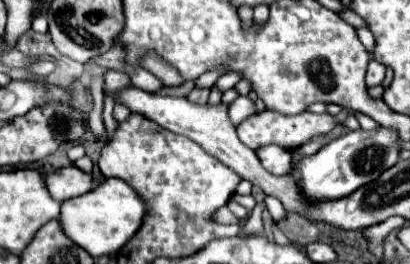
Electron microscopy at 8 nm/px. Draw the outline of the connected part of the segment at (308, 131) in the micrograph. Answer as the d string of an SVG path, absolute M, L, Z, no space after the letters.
M268 112L268 116L250 116L250 118L242 120L236 126L236 132L238 132L240 142L246 144L252 150L258 150L266 144L276 144L284 150L292 150L292 148L298 148L298 146L310 142L314 136L328 134L334 126L336 126L336 122L330 114L302 112L302 114L294 114L294 116L284 116L284 114L278 114L278 112Z

